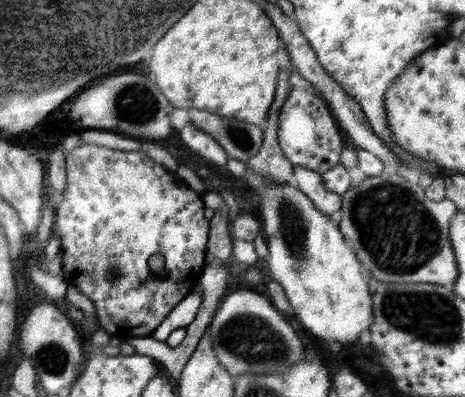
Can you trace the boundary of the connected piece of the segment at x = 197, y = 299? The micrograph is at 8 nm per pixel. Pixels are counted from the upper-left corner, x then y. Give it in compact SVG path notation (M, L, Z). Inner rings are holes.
M193 288L192 292L176 304L150 336L154 340L164 342L174 330L188 327L195 319L200 304L202 304L202 293L198 293L196 288Z

